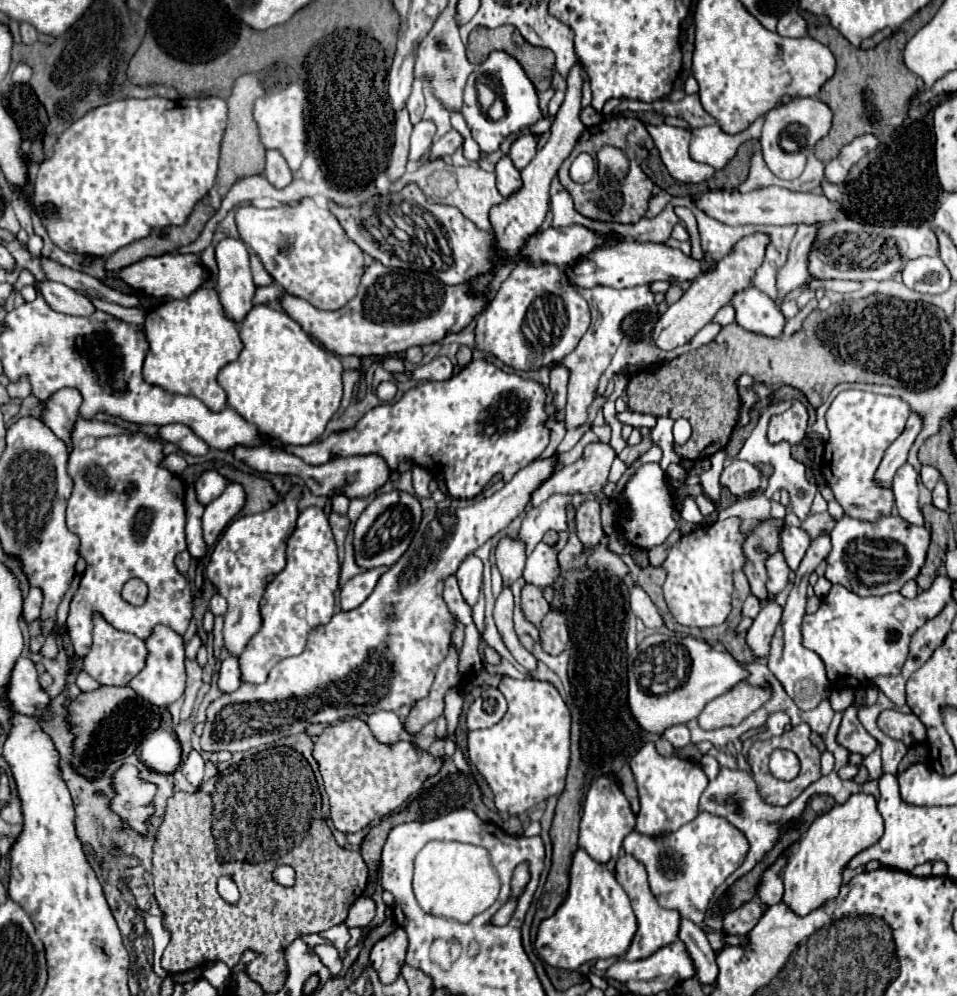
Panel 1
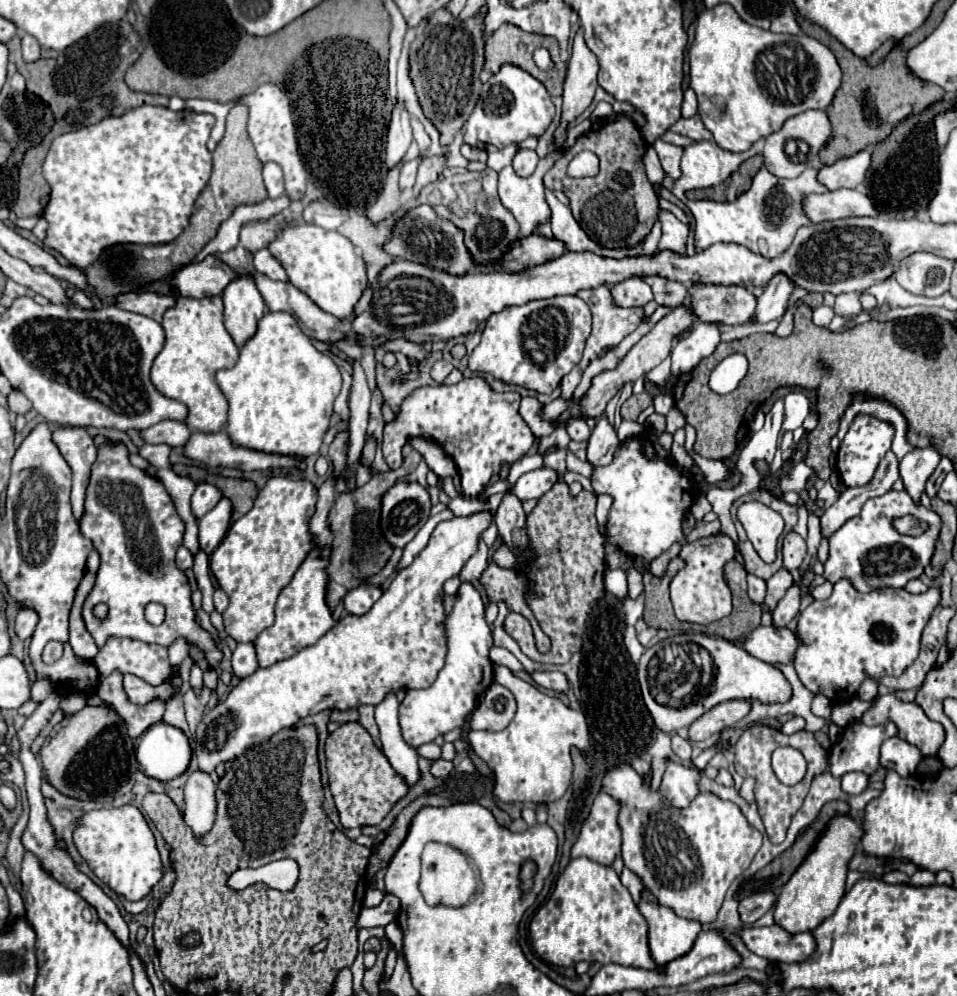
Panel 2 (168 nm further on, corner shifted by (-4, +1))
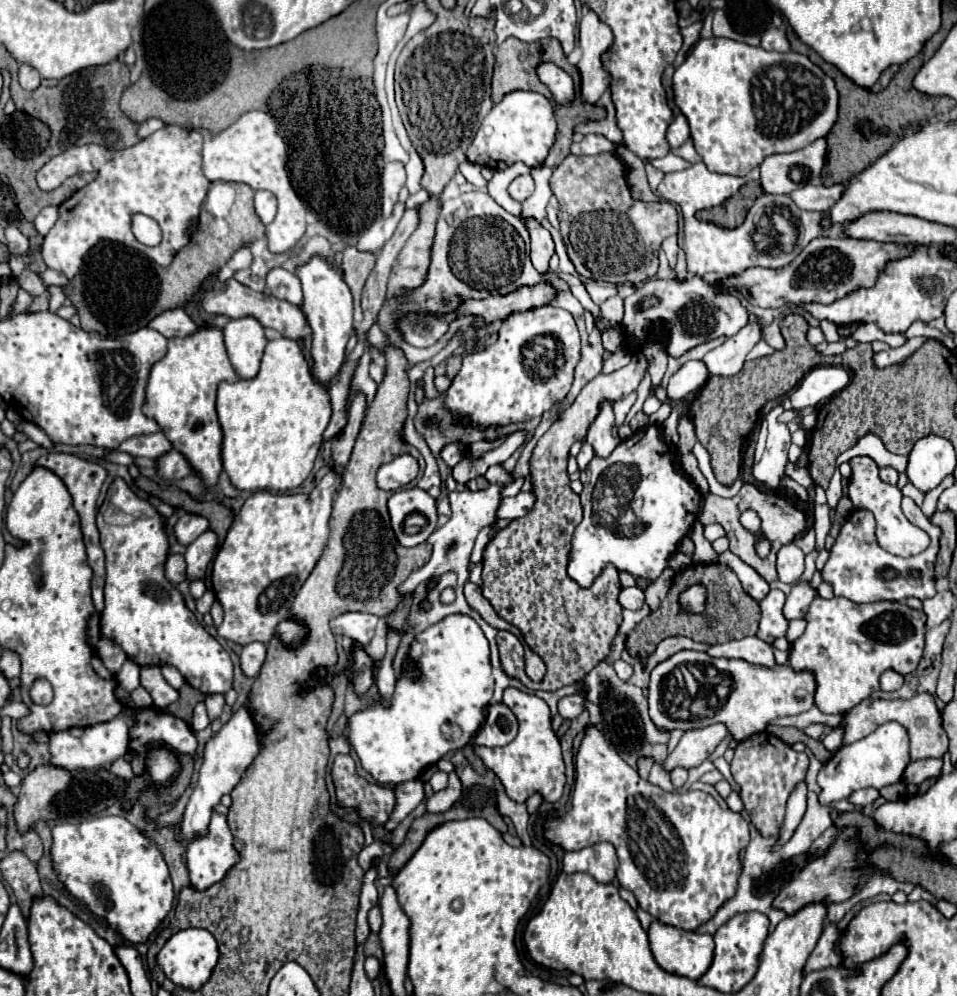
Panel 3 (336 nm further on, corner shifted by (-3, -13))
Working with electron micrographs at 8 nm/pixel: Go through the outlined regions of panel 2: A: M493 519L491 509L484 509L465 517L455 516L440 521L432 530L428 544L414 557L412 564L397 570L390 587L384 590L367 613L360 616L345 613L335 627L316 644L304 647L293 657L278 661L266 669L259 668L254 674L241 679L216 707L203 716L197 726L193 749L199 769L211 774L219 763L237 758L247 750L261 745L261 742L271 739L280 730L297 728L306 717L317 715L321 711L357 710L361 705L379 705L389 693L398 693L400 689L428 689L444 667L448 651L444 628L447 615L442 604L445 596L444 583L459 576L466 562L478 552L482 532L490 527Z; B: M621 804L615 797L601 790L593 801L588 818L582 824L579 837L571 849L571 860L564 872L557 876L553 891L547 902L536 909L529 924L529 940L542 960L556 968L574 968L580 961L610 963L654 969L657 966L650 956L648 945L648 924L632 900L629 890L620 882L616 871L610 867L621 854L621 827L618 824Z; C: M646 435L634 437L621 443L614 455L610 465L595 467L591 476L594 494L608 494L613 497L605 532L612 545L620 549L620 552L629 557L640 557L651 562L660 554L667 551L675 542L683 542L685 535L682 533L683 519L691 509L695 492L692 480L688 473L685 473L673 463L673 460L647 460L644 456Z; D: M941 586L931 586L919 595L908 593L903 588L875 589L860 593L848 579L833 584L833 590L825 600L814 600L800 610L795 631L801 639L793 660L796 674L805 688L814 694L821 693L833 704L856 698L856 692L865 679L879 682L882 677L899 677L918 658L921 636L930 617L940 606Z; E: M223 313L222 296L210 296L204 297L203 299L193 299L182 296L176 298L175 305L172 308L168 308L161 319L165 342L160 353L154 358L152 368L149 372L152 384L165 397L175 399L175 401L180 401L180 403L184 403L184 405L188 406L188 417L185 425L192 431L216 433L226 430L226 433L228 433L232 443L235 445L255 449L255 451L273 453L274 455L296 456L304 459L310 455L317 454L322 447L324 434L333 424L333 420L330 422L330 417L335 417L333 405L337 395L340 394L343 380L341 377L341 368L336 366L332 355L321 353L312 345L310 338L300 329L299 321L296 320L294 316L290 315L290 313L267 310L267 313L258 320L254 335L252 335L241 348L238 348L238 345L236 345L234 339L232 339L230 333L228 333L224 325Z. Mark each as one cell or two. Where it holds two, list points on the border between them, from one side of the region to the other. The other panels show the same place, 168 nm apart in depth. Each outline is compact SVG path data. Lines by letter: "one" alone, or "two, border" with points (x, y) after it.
A: one
B: two, border (571, 858), (586, 856), (595, 862), (609, 866)
C: one
D: one
E: two, border (240, 348), (233, 365), (221, 368), (215, 374), (215, 382), (228, 403), (225, 429)

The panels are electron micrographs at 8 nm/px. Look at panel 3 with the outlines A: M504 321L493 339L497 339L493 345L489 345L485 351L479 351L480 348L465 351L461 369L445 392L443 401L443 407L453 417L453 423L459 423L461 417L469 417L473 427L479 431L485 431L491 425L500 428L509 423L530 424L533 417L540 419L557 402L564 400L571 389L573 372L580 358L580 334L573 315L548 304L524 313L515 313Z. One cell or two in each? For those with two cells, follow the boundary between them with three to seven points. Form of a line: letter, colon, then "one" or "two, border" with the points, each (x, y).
A: one

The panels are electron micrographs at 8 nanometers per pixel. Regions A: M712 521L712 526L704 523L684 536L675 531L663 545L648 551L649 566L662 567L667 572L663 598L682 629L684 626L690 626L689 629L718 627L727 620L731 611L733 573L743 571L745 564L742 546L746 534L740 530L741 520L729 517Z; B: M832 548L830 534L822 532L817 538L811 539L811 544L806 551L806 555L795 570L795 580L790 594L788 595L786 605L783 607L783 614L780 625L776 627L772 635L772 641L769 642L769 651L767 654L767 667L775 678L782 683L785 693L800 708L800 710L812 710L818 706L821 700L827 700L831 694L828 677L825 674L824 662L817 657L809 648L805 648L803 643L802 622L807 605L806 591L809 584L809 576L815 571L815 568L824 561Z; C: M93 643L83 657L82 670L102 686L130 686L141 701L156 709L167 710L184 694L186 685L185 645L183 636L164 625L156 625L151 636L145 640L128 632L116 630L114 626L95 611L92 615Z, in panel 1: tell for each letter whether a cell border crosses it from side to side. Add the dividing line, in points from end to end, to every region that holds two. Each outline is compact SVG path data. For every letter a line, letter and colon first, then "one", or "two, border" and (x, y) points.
A: two, border (681, 535), (670, 547), (661, 566)
B: one
C: two, border (145, 640), (148, 652), (145, 666), (128, 684)

